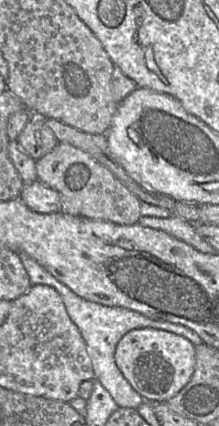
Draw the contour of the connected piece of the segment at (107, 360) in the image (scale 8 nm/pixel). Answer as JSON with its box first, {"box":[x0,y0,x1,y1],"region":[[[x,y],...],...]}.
{"box":[17,251,202,409],"region":[[[17,251],[17,254],[29,276],[32,285],[47,285],[54,288],[58,292],[71,321],[77,326],[81,336],[85,341],[87,352],[89,354],[94,372],[95,378],[93,380],[99,381],[111,395],[115,403],[121,408],[136,409],[143,401],[143,398],[132,388],[115,363],[115,348],[124,334],[133,329],[148,327],[168,331],[182,336],[188,339],[195,346],[202,342],[200,337],[186,326],[167,321],[150,319],[136,311],[129,310],[127,308],[105,306],[81,298],[67,286],[54,278],[28,254],[23,251]]]}

